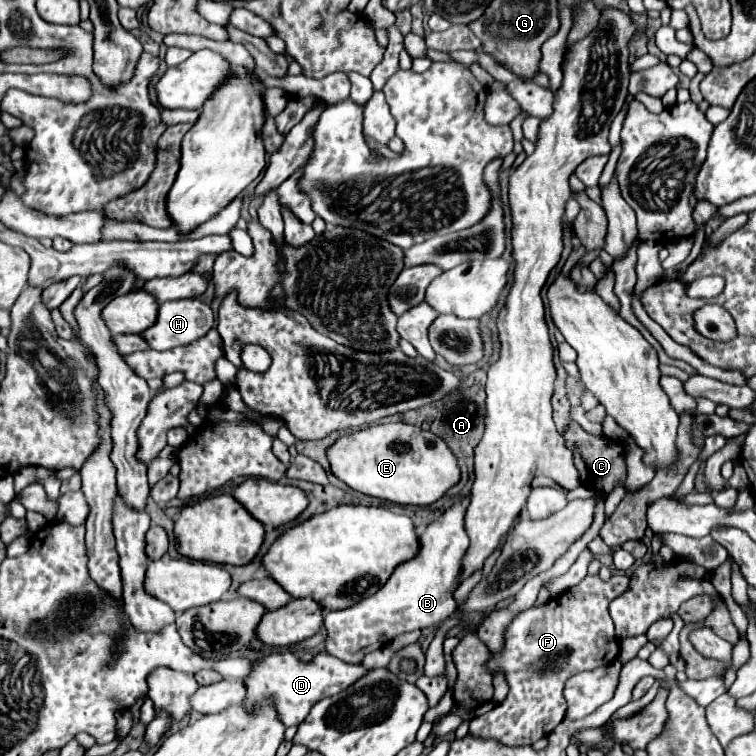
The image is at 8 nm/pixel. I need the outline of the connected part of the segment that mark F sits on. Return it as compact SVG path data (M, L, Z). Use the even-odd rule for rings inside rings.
M586 575L578 585L566 589L558 597L552 597L548 603L520 611L504 631L502 651L492 653L490 659L486 661L486 667L492 675L498 671L504 675L508 683L508 697L500 705L496 705L490 713L474 717L470 721L470 733L502 739L502 743L520 743L520 745L532 745L540 737L550 735L552 729L558 723L562 723L566 715L566 699L562 695L564 683L578 671L594 669L600 667L602 663L616 661L620 653L620 643L614 633L614 623L608 605L612 599L626 593L628 587L630 587L630 577L626 575L614 575L610 581L602 581L600 577Z

